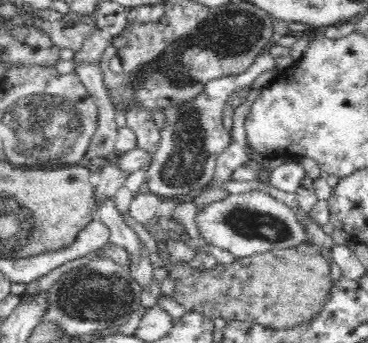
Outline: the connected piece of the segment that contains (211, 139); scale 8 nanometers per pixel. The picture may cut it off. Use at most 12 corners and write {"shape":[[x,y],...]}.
{"shape":[[268,49],[165,113],[145,190],[160,199],[212,185],[233,138],[232,91],[277,69]]}

